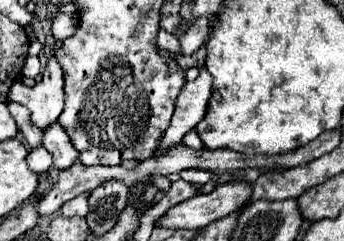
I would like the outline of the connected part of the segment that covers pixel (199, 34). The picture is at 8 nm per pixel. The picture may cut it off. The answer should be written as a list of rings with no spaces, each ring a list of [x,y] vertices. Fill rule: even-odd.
[[[201,16],[201,20],[193,20],[193,24],[189,24],[187,32],[181,32],[181,54],[193,54],[197,52],[209,34],[209,20],[205,16]]]

